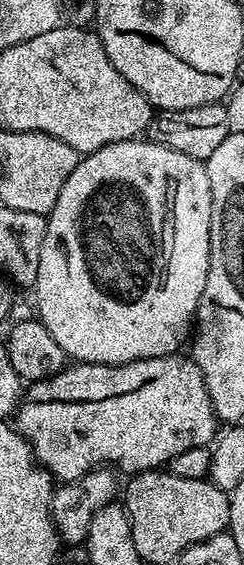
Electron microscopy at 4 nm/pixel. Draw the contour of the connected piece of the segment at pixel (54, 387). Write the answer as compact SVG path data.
M182 353L165 355L164 357L152 357L151 359L141 359L140 361L124 363L117 367L109 367L107 363L71 362L69 365L63 367L60 373L56 373L47 379L41 379L38 383L29 384L28 390L24 395L24 401L18 404L16 412L16 420L17 419L17 431L29 441L35 459L58 481L82 478L85 474L88 474L89 471L94 470L95 467L115 465L114 463L118 463L119 468L117 467L117 470L119 472L130 471L129 473L137 473L140 471L162 469L169 465L172 461L172 457L180 457L180 453L184 453L188 449L210 447L211 444L213 444L215 435L217 435L220 430L219 421L217 417L214 416L214 410L212 409L212 401L208 397L208 389L204 385L204 377L194 363L193 358L186 356L185 359Z

